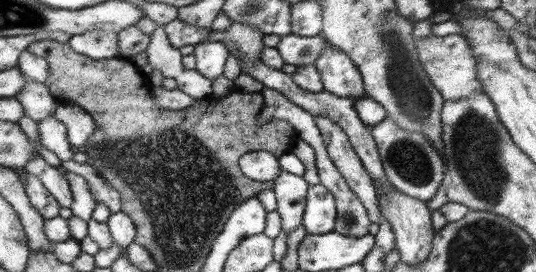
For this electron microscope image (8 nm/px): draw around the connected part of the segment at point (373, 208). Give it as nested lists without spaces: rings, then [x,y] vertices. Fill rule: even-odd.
[[[323,115],[315,116],[314,122],[326,146],[329,159],[345,180],[347,187],[362,203],[370,223],[378,223],[380,220],[379,204],[377,204],[375,186],[348,143],[347,135],[341,131],[339,125],[335,125],[333,119],[327,119]]]

